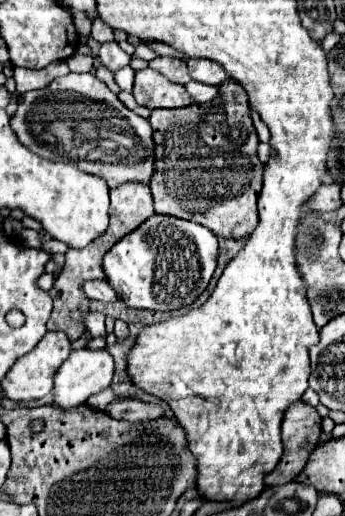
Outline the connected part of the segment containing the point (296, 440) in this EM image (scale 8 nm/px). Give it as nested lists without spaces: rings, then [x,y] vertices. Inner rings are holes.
[[[297,401],[293,403],[283,419],[283,457],[265,477],[265,485],[283,485],[293,481],[305,467],[307,457],[315,449],[321,437],[321,417],[315,407]]]

